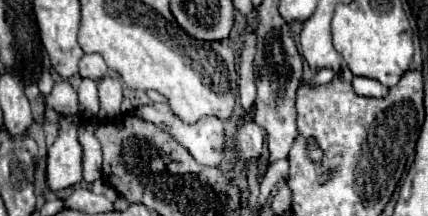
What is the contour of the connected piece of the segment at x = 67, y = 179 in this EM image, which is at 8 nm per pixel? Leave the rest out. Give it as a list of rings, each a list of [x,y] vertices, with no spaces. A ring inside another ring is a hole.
[[[70,115],[60,121],[54,145],[48,149],[48,187],[52,191],[66,189],[82,181],[82,147],[78,143],[80,117]]]

